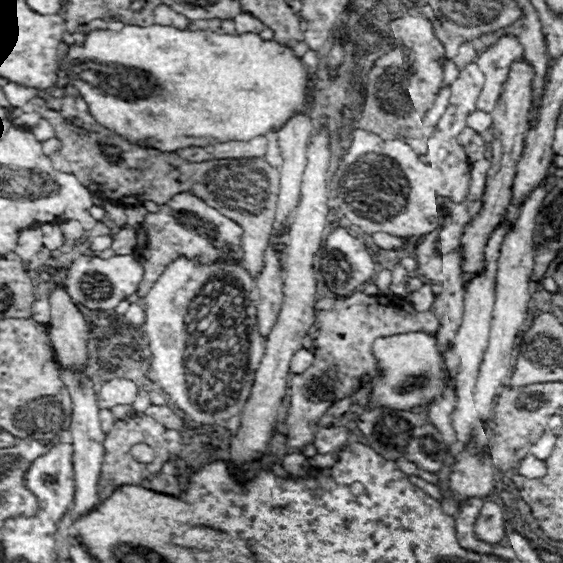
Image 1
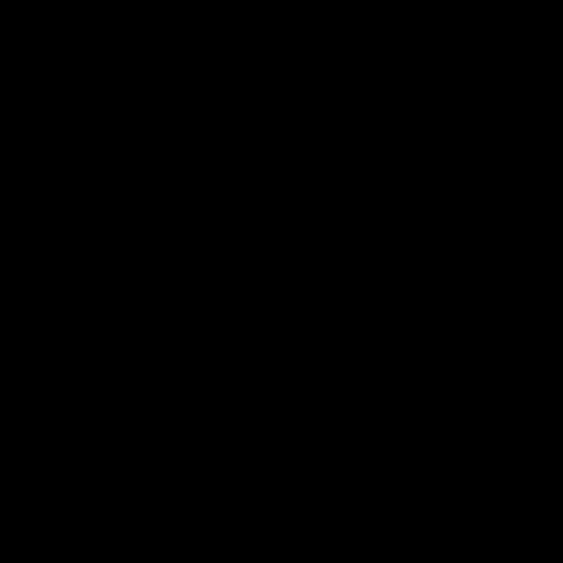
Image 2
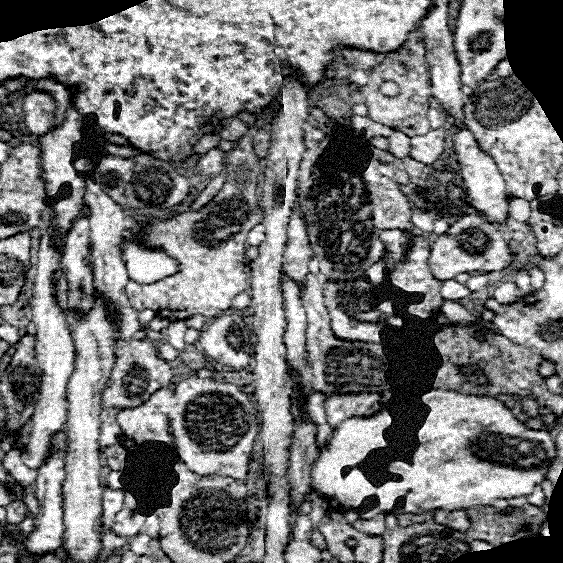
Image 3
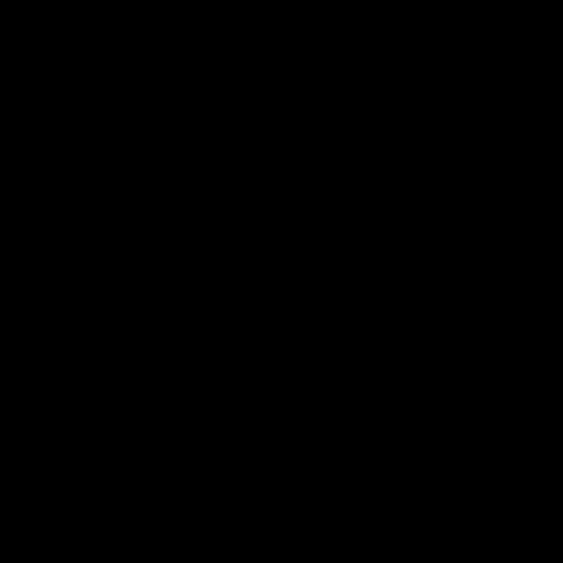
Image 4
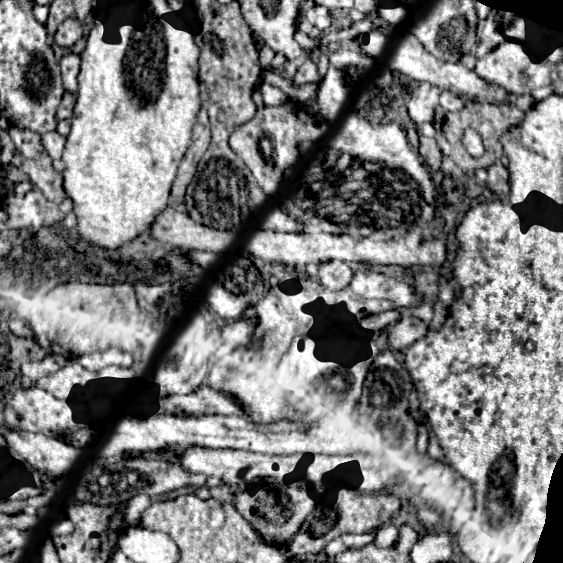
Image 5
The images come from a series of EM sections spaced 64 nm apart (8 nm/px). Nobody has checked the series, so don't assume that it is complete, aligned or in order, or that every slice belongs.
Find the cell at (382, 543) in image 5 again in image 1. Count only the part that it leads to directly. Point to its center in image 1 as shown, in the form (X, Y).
(530, 468)

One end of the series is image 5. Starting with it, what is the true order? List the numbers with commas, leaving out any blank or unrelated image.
5, 1, 3

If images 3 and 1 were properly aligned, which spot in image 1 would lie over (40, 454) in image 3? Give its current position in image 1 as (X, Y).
(546, 164)

